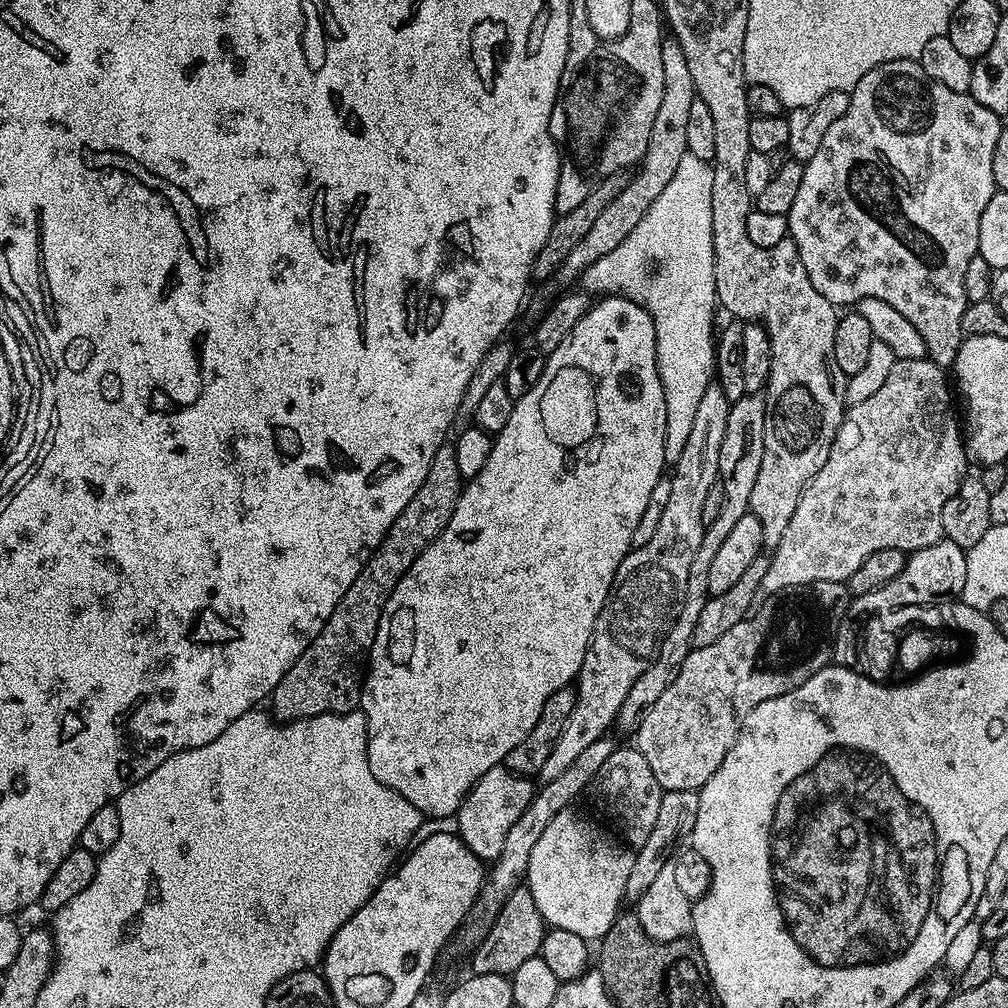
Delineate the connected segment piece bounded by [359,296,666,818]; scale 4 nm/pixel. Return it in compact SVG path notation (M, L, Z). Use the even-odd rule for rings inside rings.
M610 296L601 299L601 301L601 304L593 303L589 307L587 314L578 322L578 326L574 326L574 330L570 330L570 334L566 334L566 339L558 345L558 350L547 353L542 378L538 378L538 382L522 399L513 403L510 418L506 418L506 426L502 426L502 430L495 433L492 449L490 450L490 458L486 458L486 466L482 466L482 470L478 470L478 474L474 474L474 478L463 485L460 500L456 503L456 509L450 518L450 522L440 531L435 542L408 567L406 574L400 579L398 586L394 586L394 590L389 594L388 600L384 604L384 613L380 616L380 625L370 649L370 659L367 661L366 675L363 677L360 689L359 711L368 723L366 729L368 761L370 762L370 770L374 774L374 778L378 778L378 782L382 786L392 788L397 796L406 798L406 802L414 805L425 817L455 817L456 811L459 810L466 798L466 794L476 785L478 778L482 778L482 774L486 774L486 770L490 770L496 764L503 762L506 754L510 754L510 750L514 750L514 746L518 746L518 742L522 742L522 738L526 738L526 734L530 734L530 730L534 730L534 722L538 722L538 714L542 714L542 706L546 706L550 694L554 694L554 690L562 690L569 687L579 676L580 667L586 658L588 643L596 625L596 619L602 610L602 606L607 602L608 595L612 593L612 580L616 576L620 563L625 560L633 549L634 530L638 527L638 522L642 518L642 510L646 510L646 502L650 502L650 490L654 490L654 486L658 486L658 482L665 475L666 398L664 397L662 382L660 381L658 366L656 365L654 322L641 304L635 304L634 301L626 299L625 296Z

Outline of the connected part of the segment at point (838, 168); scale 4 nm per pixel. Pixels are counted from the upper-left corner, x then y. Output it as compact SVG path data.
M891 60L879 64L850 89L846 114L842 114L842 118L838 118L838 122L826 130L822 146L818 146L814 158L804 164L802 186L787 215L791 243L798 246L802 266L806 266L806 274L810 274L814 290L818 290L822 298L837 306L855 306L862 298L871 296L882 298L882 302L890 302L890 306L894 306L894 310L903 314L917 328L918 334L922 334L928 347L928 356L945 370L953 367L960 344L965 339L962 314L969 304L966 298L966 265L970 263L970 258L978 254L978 222L982 222L982 210L986 210L986 202L990 202L990 198L998 191L994 182L994 146L998 146L1001 127L1001 117L996 116L994 110L986 110L982 102L967 92L955 92L950 90L950 86L942 86L942 82L934 82L934 78L930 78L930 74L926 74L916 60Z

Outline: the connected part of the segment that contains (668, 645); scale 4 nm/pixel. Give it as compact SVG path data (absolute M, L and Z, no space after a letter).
M746 394L741 400L731 401L726 418L726 434L722 434L722 450L718 454L720 475L718 482L722 486L722 511L714 522L706 525L702 534L702 542L694 553L694 563L690 566L690 579L686 581L686 598L682 602L682 610L678 618L670 626L666 638L662 642L656 661L649 666L634 682L630 694L626 694L626 702L622 702L616 715L615 727L622 732L634 734L640 725L640 719L647 714L650 706L658 702L658 697L666 691L666 686L678 678L678 670L682 670L682 662L693 650L692 635L698 617L708 601L710 590L710 566L718 554L722 541L730 535L730 530L750 510L750 493L754 491L754 482L758 478L758 470L762 467L762 450L766 442L766 402L763 395Z

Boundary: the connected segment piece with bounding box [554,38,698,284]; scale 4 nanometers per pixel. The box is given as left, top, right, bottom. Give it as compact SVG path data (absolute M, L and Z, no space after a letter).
M674 38L665 39L662 46L662 82L662 103L658 105L658 114L654 117L654 130L650 130L650 142L644 159L631 173L633 176L627 177L625 189L595 219L590 230L579 239L574 250L558 266L554 275L555 282L568 284L571 280L572 283L579 281L582 273L594 266L594 262L598 262L602 254L610 254L610 250L615 250L630 234L630 230L634 230L634 226L642 222L646 210L654 206L654 198L658 198L658 194L662 194L662 190L666 188L666 182L674 178L674 170L678 170L678 162L682 162L688 150L686 117L690 114L690 102L698 99L694 90L694 78L690 78L690 69L686 66L686 54L682 54L682 46L678 46Z

